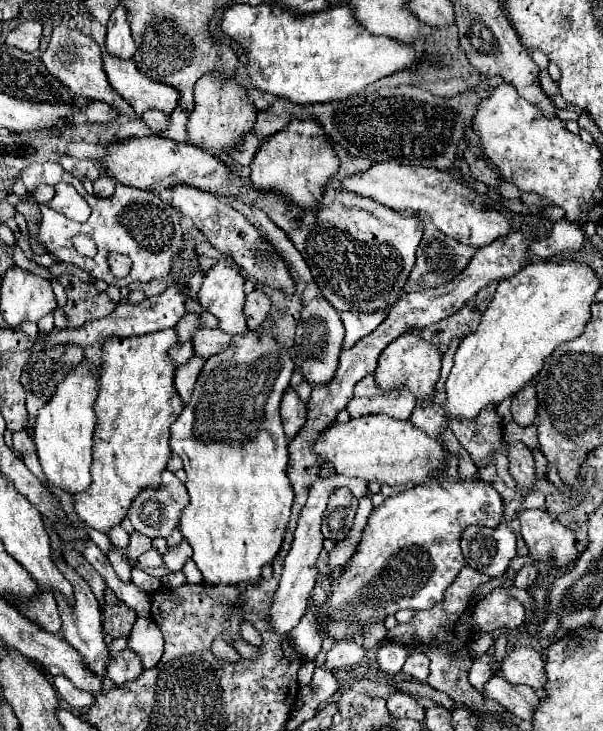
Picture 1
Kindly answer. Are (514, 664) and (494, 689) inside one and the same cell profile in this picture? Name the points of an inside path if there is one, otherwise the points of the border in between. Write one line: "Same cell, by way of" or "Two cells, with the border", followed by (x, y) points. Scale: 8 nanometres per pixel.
Two cells, with the border (498, 673), (504, 676), (508, 683), (527, 685), (539, 692)

